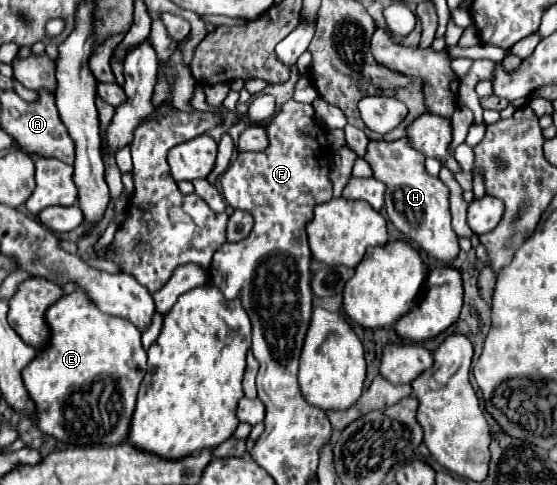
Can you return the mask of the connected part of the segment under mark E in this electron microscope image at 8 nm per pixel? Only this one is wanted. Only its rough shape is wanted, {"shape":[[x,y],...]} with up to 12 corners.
{"shape":[[80,291],[46,311],[22,371],[36,427],[120,445],[140,331]]}

